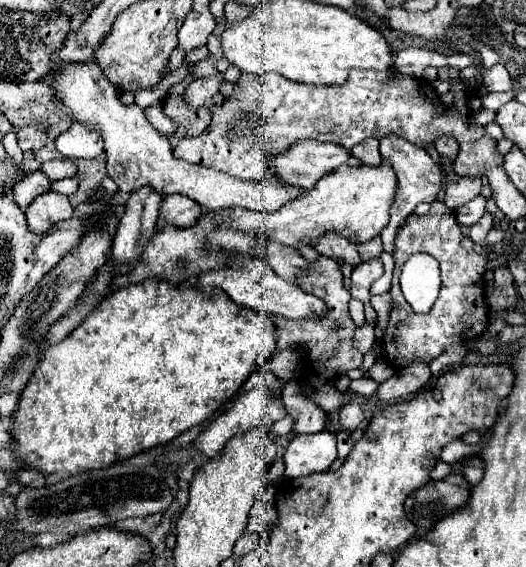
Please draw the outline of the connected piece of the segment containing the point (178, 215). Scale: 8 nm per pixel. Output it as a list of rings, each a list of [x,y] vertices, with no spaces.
[[[174,194],[166,196],[162,200],[160,216],[158,216],[158,230],[164,226],[176,226],[176,228],[190,228],[196,224],[196,218],[200,216],[200,204],[190,200],[188,196]]]

